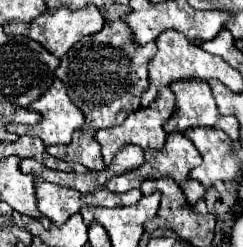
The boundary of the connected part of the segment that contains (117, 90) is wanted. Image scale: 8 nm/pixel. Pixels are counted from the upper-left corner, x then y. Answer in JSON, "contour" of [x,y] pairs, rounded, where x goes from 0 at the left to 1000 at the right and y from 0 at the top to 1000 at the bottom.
{"contour":[[[428,73],[428,81],[436,81],[428,113],[412,130],[362,146],[354,162],[313,170],[288,194],[288,211],[247,235],[247,267],[230,275],[230,308],[263,332],[288,405],[346,453],[354,494],[321,526],[321,543],[296,551],[288,583],[272,583],[272,591],[239,583],[239,591],[198,591],[189,599],[198,623],[214,623],[222,640],[247,640],[247,648],[272,648],[272,656],[329,656],[362,688],[420,688],[436,672],[420,656],[412,599],[403,599],[403,575],[387,567],[387,543],[412,518],[453,518],[453,510],[502,502],[527,478],[535,453],[560,453],[576,437],[576,389],[609,356],[609,251],[642,219],[642,178],[634,170],[609,170],[593,186],[560,178],[551,146],[543,146],[543,121],[494,73]]]}

